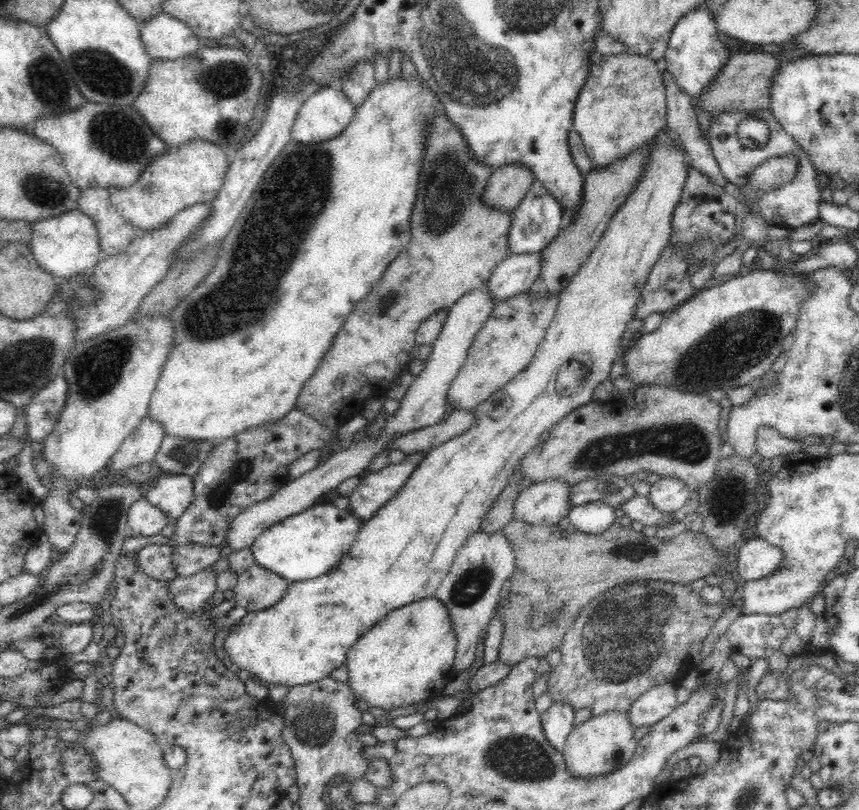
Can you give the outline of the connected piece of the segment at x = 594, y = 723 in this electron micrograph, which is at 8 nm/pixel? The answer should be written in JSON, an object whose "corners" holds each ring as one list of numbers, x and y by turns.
{"corners":[[610,712,590,717,581,725,573,728,566,739,562,750,562,761,566,771,572,777,591,779,607,775,624,766,633,756,637,748,634,741,634,729,628,721,629,713]]}

